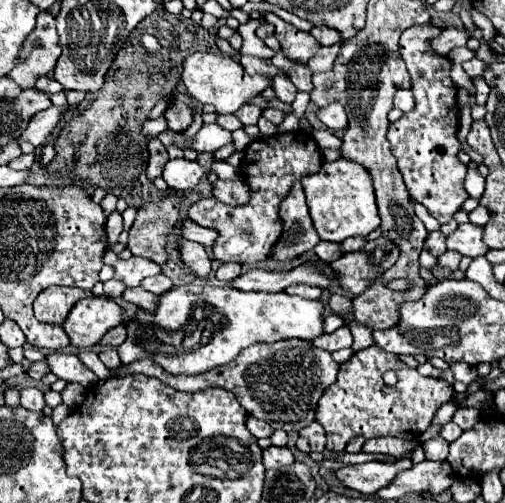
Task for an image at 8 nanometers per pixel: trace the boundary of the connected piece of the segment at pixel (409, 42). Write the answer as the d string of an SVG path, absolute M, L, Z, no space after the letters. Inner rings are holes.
M418 25L402 33L400 55L408 67L408 73L414 75L412 93L416 105L410 113L404 113L398 121L390 123L386 137L392 145L394 157L398 159L398 169L412 199L422 203L440 223L448 223L452 215L460 209L460 205L468 199L468 193L462 187L466 177L466 165L462 165L456 157L460 151L460 141L456 139L458 87L450 79L452 63L448 61L448 57L434 53L426 45L428 39L438 35L440 31L432 25Z

